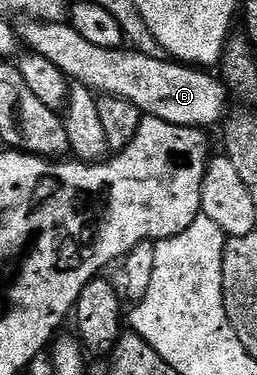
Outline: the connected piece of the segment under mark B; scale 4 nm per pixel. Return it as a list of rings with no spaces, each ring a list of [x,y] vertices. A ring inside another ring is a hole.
[[[26,19],[19,23],[22,23],[16,27],[19,40],[25,46],[27,43],[33,54],[52,61],[56,69],[65,73],[67,80],[99,96],[110,95],[113,99],[128,101],[136,105],[143,116],[181,127],[210,129],[213,123],[221,124],[227,114],[226,85],[221,78],[214,76],[213,79],[209,70],[169,58],[152,61],[152,57],[144,57],[144,53],[133,49],[104,49],[92,45],[92,41],[80,37],[66,21],[43,23],[41,19]]]

